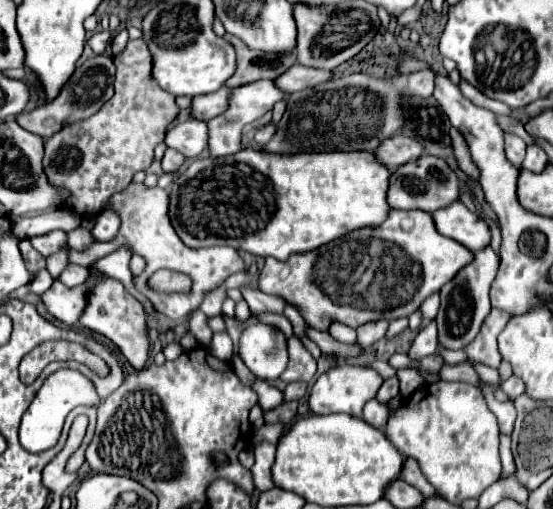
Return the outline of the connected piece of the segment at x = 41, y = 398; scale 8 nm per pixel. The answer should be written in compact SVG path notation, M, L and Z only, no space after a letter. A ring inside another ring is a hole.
M59 369L53 375L49 375L45 379L45 383L41 385L41 389L37 391L35 399L31 401L29 409L25 411L23 419L21 419L21 425L19 425L19 443L21 443L21 447L27 449L27 451L33 451L33 453L51 449L59 439L65 417L69 415L69 411L65 411L65 409L75 409L77 405L87 405L87 399L89 399L89 405L99 403L95 385L85 375L81 375L79 371Z

